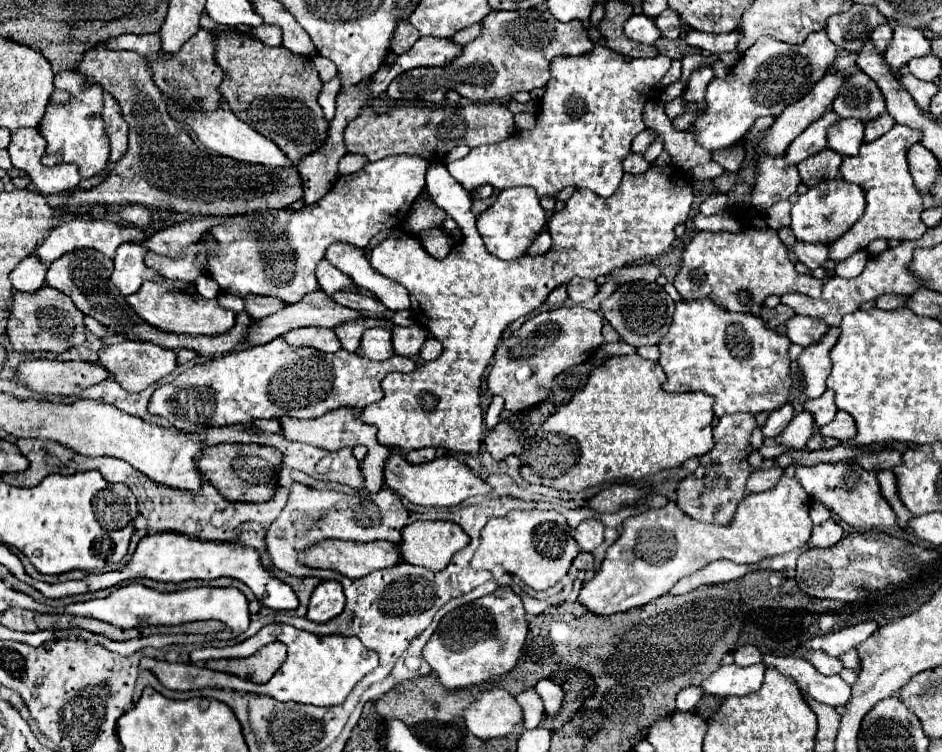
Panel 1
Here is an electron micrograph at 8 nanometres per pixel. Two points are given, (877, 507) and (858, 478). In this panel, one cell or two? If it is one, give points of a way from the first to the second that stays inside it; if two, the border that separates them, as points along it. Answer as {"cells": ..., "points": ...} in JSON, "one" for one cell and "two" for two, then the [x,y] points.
{"cells":"one","points":[[868,495]]}

